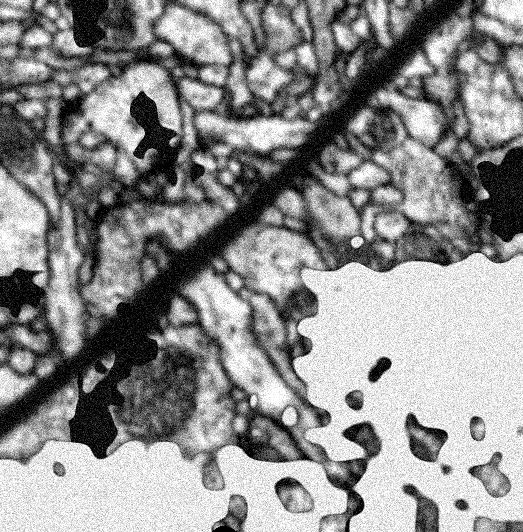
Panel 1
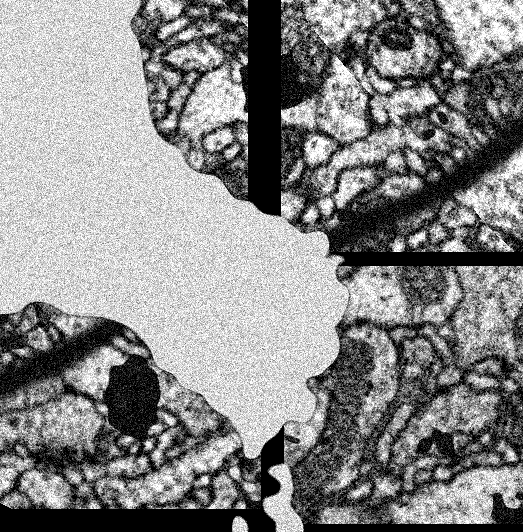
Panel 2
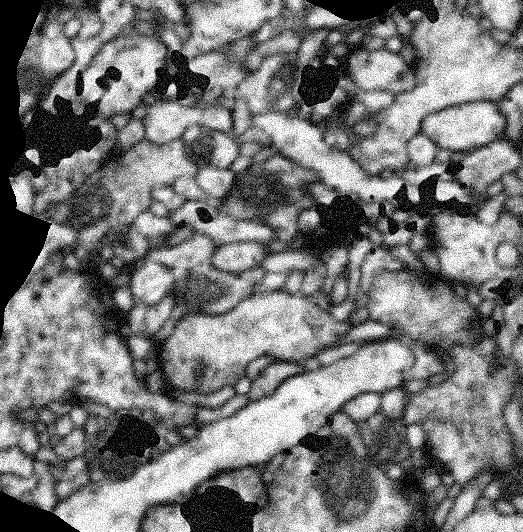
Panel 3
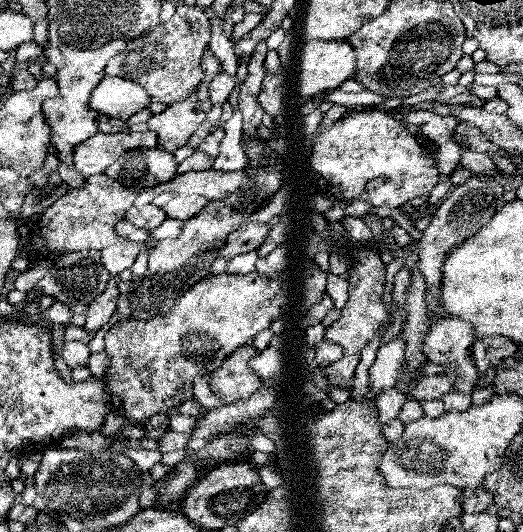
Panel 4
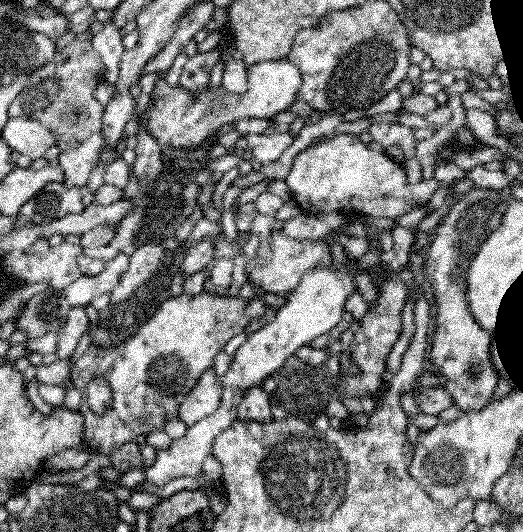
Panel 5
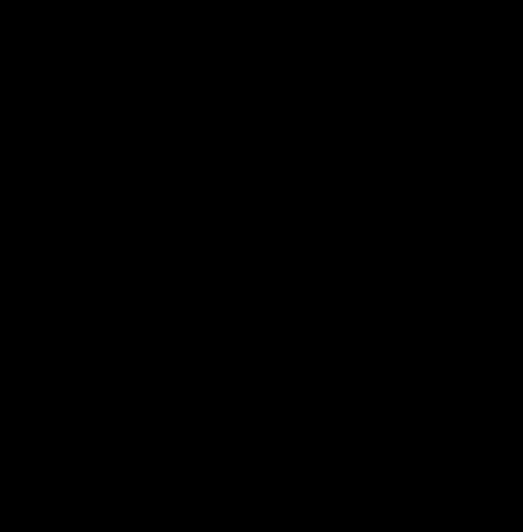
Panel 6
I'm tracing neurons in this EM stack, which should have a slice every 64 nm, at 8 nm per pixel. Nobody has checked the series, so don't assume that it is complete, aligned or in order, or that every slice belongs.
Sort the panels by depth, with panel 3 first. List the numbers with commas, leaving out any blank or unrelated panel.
3, 1, 4, 5, 2

